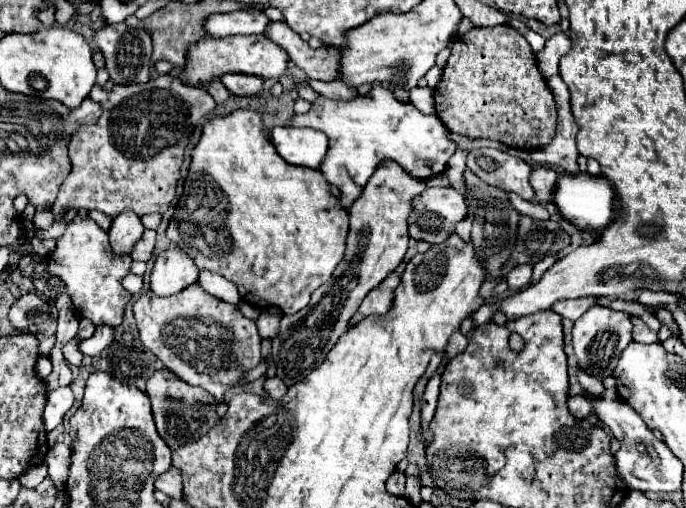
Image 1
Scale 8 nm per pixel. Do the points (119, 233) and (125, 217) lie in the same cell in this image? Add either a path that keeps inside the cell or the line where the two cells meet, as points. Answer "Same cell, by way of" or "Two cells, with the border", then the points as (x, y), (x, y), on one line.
Same cell, by way of (125, 225)

